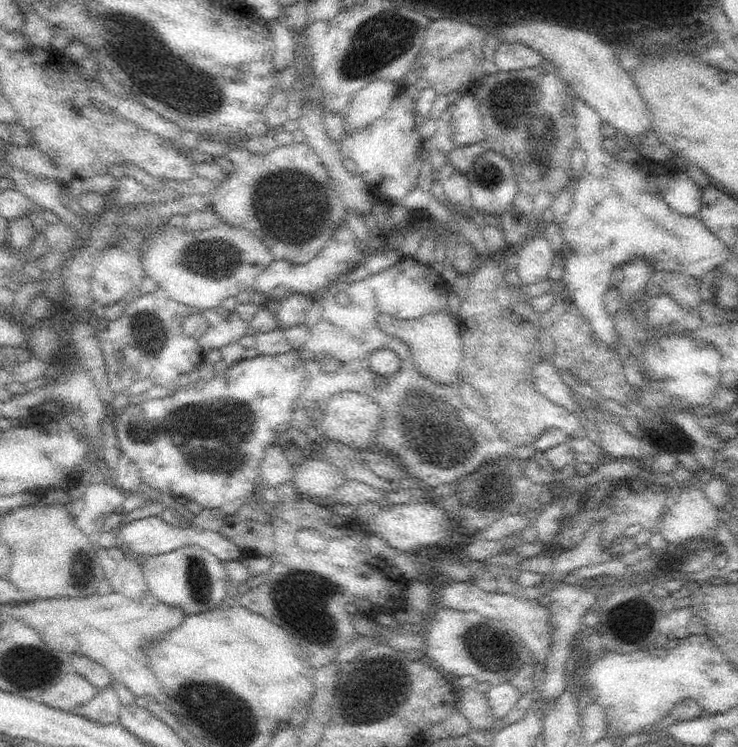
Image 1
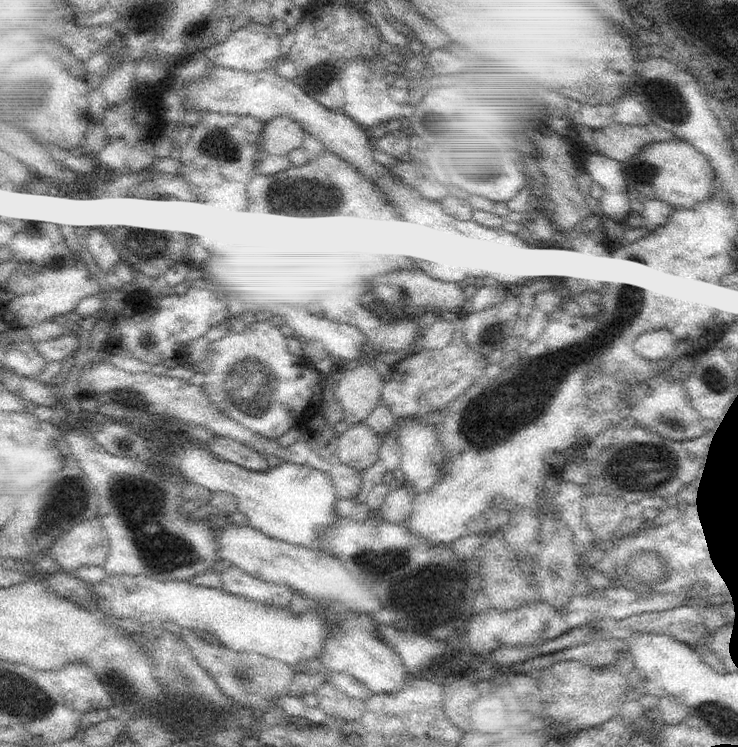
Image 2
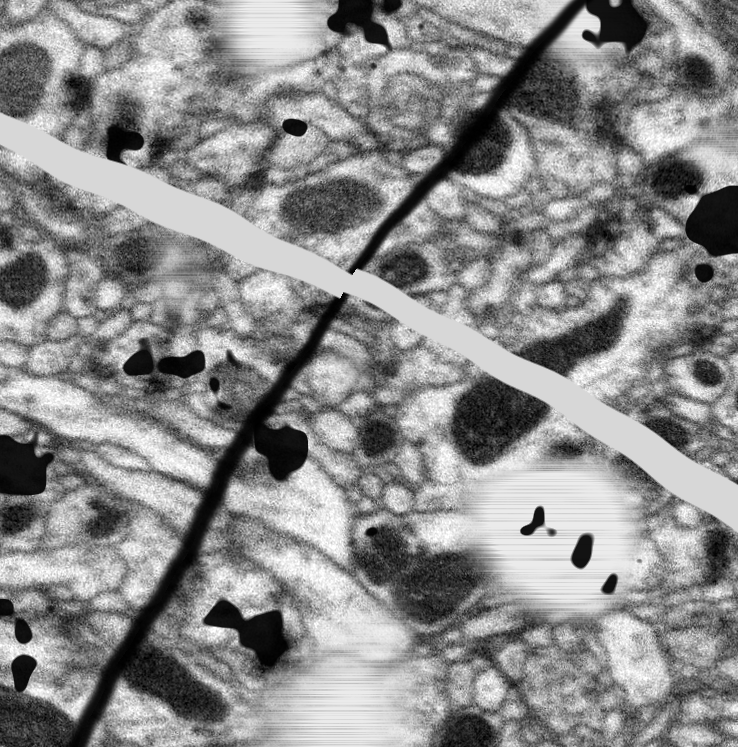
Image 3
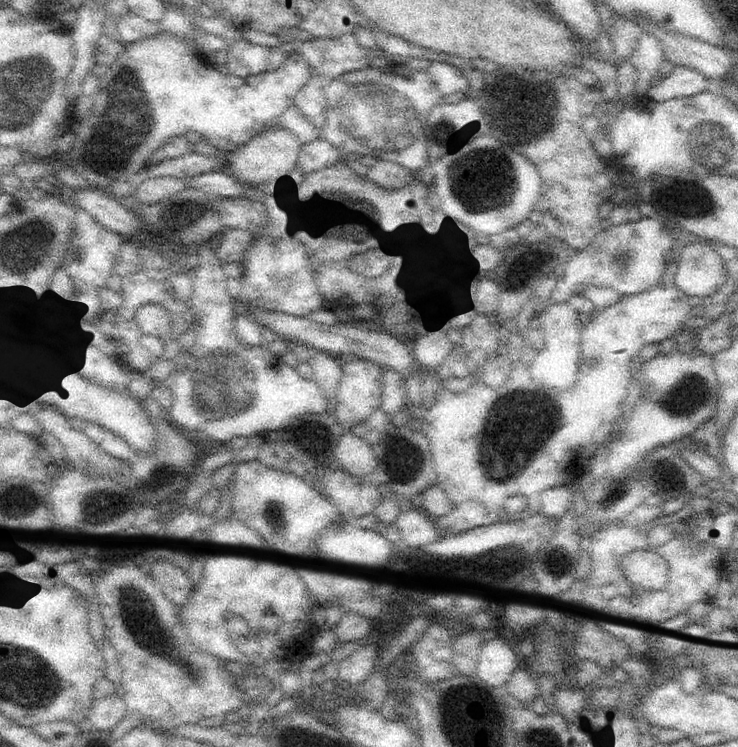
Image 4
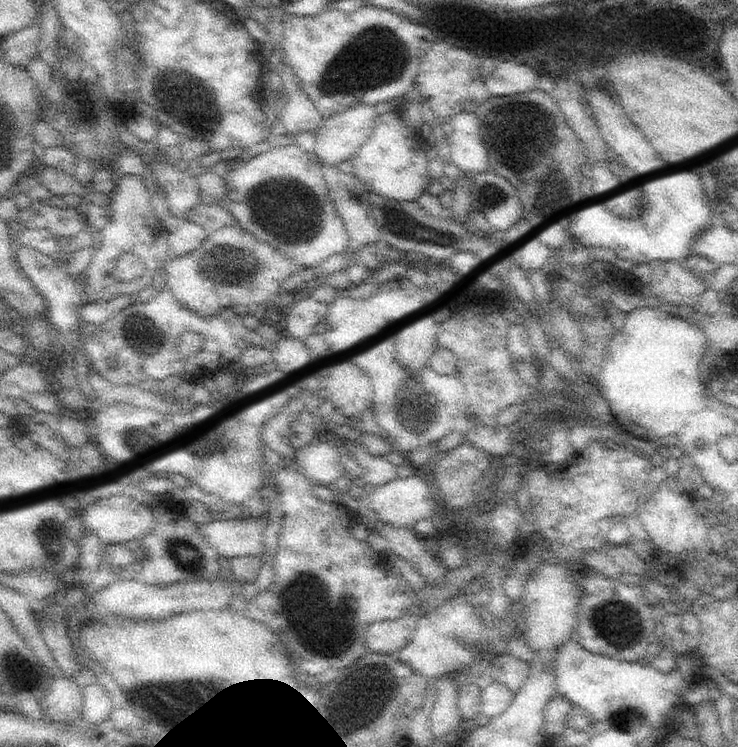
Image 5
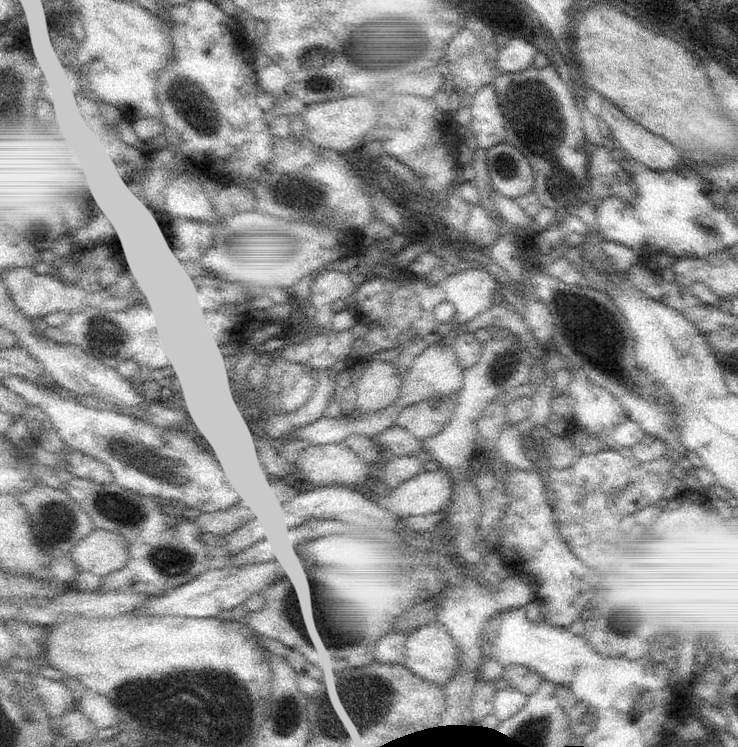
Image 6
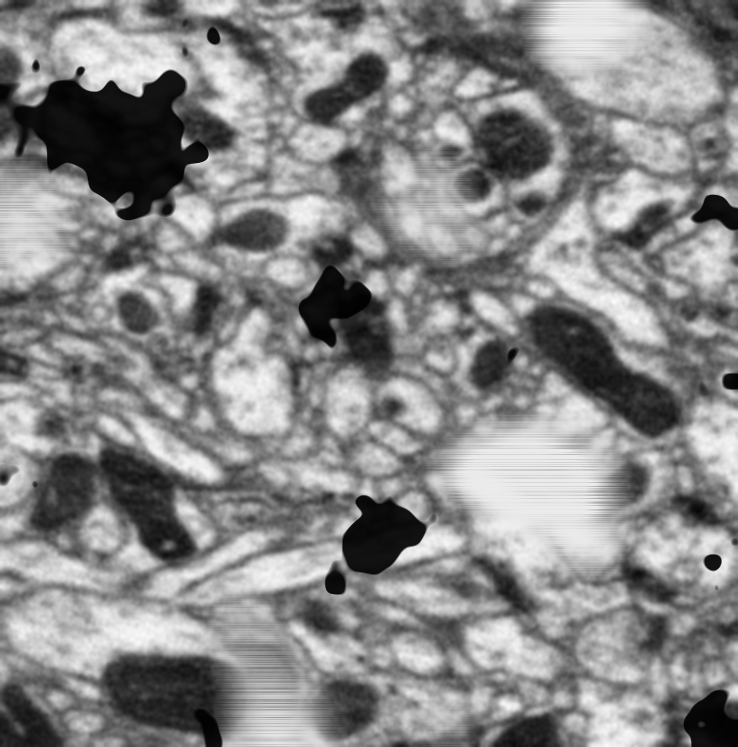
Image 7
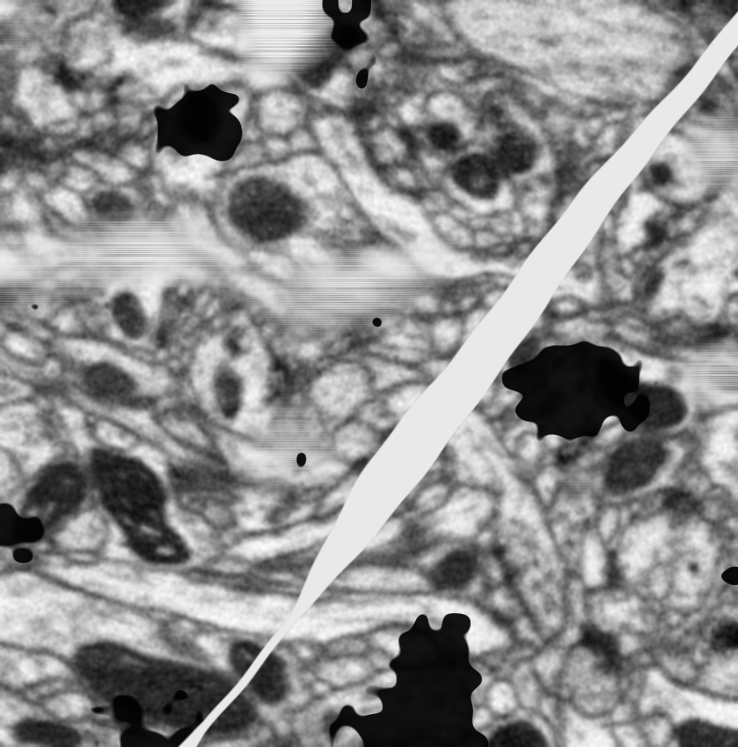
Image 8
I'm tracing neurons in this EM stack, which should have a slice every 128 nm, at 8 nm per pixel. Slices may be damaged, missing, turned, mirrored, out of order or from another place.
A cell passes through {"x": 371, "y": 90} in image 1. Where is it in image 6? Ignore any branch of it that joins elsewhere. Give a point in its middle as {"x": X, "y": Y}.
{"x": 335, "y": 125}

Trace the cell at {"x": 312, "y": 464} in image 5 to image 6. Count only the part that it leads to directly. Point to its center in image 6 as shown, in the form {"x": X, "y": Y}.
{"x": 331, "y": 464}

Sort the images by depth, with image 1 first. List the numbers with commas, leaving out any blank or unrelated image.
1, 5, 6, 7, 8, 2, 3, 4

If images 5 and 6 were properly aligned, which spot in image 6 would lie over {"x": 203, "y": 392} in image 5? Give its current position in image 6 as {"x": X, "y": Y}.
{"x": 172, "y": 391}

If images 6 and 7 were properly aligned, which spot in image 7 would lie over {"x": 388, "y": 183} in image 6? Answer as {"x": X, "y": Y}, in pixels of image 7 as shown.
{"x": 357, "y": 194}

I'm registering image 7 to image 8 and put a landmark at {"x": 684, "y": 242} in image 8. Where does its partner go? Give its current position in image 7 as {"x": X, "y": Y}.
{"x": 681, "y": 224}

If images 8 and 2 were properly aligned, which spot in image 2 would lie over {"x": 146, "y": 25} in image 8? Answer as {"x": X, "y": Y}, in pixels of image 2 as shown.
{"x": 164, "y": 41}

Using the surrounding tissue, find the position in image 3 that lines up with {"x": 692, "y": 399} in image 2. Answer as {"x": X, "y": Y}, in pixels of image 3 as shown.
{"x": 692, "y": 385}

